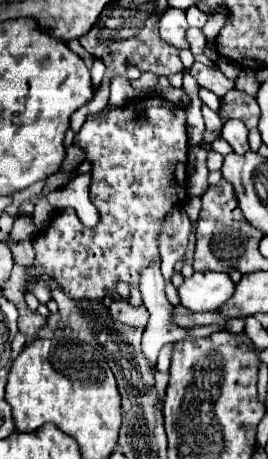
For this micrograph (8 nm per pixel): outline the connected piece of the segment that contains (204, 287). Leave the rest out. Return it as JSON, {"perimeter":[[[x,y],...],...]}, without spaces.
{"perimeter":[[[194,273],[178,289],[180,301],[190,311],[218,311],[234,293],[236,285],[228,273]]]}

